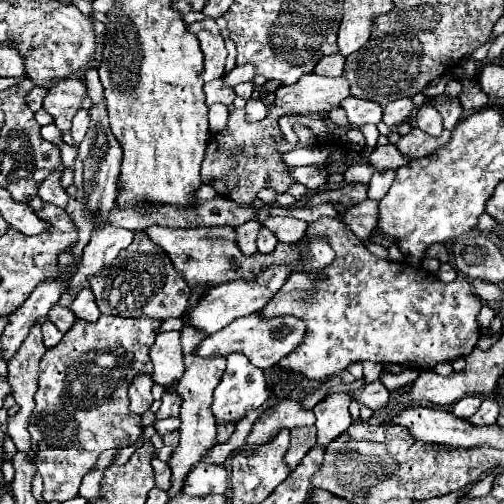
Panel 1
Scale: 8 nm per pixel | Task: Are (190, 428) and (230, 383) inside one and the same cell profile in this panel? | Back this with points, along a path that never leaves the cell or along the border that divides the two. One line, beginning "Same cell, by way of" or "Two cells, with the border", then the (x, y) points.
Two cells, with the border (220, 429), (216, 427), (215, 419), (212, 417), (211, 406), (215, 388), (219, 385), (219, 382), (221, 381), (223, 374), (225, 373), (226, 359)

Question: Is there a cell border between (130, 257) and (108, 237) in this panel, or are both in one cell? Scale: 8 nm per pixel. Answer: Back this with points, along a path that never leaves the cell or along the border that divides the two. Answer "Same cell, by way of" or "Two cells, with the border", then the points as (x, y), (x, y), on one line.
Two cells, with the border (90, 288), (90, 279), (104, 273), (108, 267), (111, 267), (119, 252), (122, 252), (123, 248), (127, 248), (127, 246), (133, 243), (135, 233)

